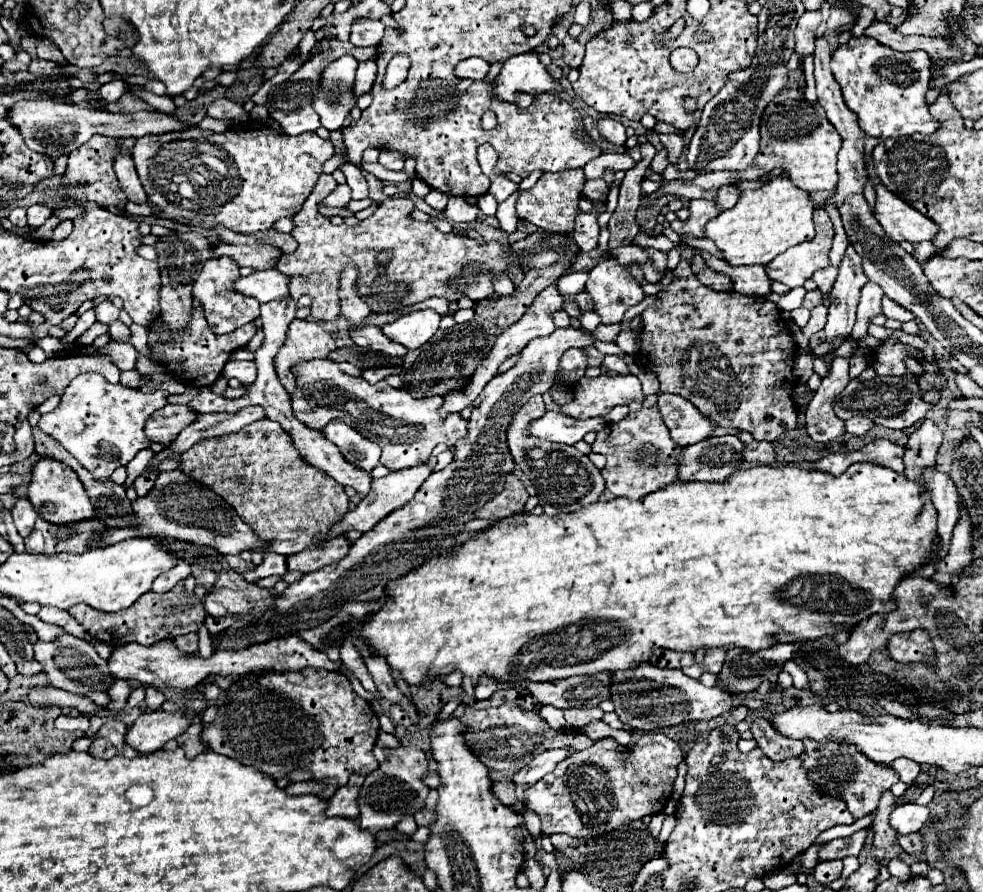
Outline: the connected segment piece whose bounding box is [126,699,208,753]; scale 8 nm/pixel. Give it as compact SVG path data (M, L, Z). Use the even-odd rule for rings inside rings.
M194 699L188 703L188 713L166 713L162 709L142 713L128 729L126 743L138 753L160 751L166 741L176 739L192 723L192 717L208 707L208 701Z

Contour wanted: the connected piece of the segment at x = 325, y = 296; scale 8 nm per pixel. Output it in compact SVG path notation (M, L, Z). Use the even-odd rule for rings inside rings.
M331 174L320 175L308 201L304 201L304 209L300 209L300 213L292 219L294 221L292 237L298 241L298 249L292 255L282 255L278 261L278 271L290 279L288 281L290 295L312 297L312 317L316 321L334 321L338 317L340 271L350 261L358 265L360 271L358 291L362 293L368 307L374 313L390 313L392 309L408 307L426 301L430 297L444 297L448 301L460 299L462 295L470 297L472 301L486 299L494 293L490 283L490 275L494 271L502 273L508 267L508 271L516 273L516 283L520 283L518 275L524 275L528 269L540 269L552 265L560 255L560 247L566 245L566 235L536 231L510 247L508 261L506 253L502 263L498 257L494 257L494 251L490 257L488 253L490 243L486 243L486 247L480 245L480 251L476 243L476 259L470 259L474 257L474 249L470 255L470 239L466 251L464 237L456 233L442 235L440 231L436 231L436 225L430 221L412 221L412 201L408 197L386 199L384 203L378 205L372 217L360 221L354 227L348 225L334 227L328 217L318 215L316 202L321 202L336 186L337 182Z

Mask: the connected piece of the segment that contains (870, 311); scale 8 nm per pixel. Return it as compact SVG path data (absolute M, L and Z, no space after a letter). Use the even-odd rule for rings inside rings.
M868 281L862 287L862 297L860 297L860 303L858 303L858 319L856 319L856 325L852 329L852 337L856 341L866 337L866 329L870 325L870 317L880 313L882 297L884 297L884 291L880 289L880 285Z

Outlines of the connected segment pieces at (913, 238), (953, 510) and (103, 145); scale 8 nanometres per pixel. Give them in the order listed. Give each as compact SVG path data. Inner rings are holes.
M880 183L876 185L874 213L876 213L878 223L888 233L888 237L896 243L932 241L932 237L938 233L938 227L934 225L932 219L912 209L908 203L898 199Z
M936 467L924 469L922 475L926 481L926 487L932 493L932 503L938 511L938 533L942 539L942 547L948 549L952 529L960 517L960 495L958 495L952 479L946 473L938 471Z
M96 135L88 141L88 145L80 145L80 149L76 149L76 153L68 155L68 169L62 177L62 185L66 187L66 197L74 203L78 201L94 201L104 209L110 209L114 213L122 213L128 199L126 193L120 189L118 179L112 171L114 165L114 155L116 155L116 145L118 141L112 137L104 137L104 135Z

